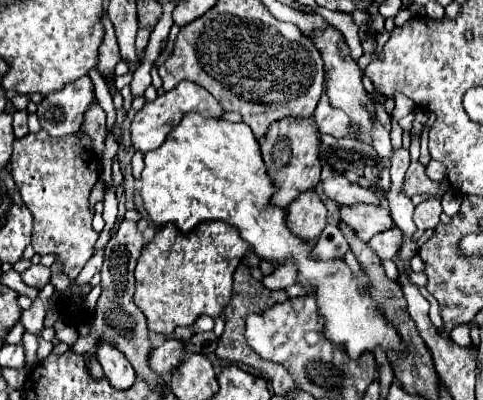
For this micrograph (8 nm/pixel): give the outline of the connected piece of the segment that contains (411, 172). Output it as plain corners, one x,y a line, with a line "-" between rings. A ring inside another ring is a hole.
411,162
405,174
405,182
403,182
403,194
405,196
415,196
415,194
429,194
429,196
437,196
437,192
445,188
449,190
451,186
447,182
435,182
427,176
425,166
421,162

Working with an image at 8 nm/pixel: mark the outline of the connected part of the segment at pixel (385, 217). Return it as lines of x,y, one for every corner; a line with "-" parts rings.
353,204
341,206
341,220
349,224
363,242
369,242
371,236
393,228
395,222
391,220
391,212
385,204

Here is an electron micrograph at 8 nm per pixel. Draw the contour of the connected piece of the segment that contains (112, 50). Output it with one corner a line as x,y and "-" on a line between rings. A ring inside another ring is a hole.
103,16
103,26
105,26
105,38
103,38
103,44
99,48
97,68
101,70
103,76
111,76
113,70
115,70
115,64
121,60
121,54
119,54
119,46
117,46
113,24
111,24
111,20
107,16

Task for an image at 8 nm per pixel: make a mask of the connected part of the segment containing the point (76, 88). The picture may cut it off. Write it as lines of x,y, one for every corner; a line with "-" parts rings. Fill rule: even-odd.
83,76
67,84
63,90
51,92
45,98
39,93
34,93
30,95
30,100
35,104
41,102
37,108
41,128
51,138
63,138
79,130
83,122
83,112
95,100
95,96
93,96
91,78

